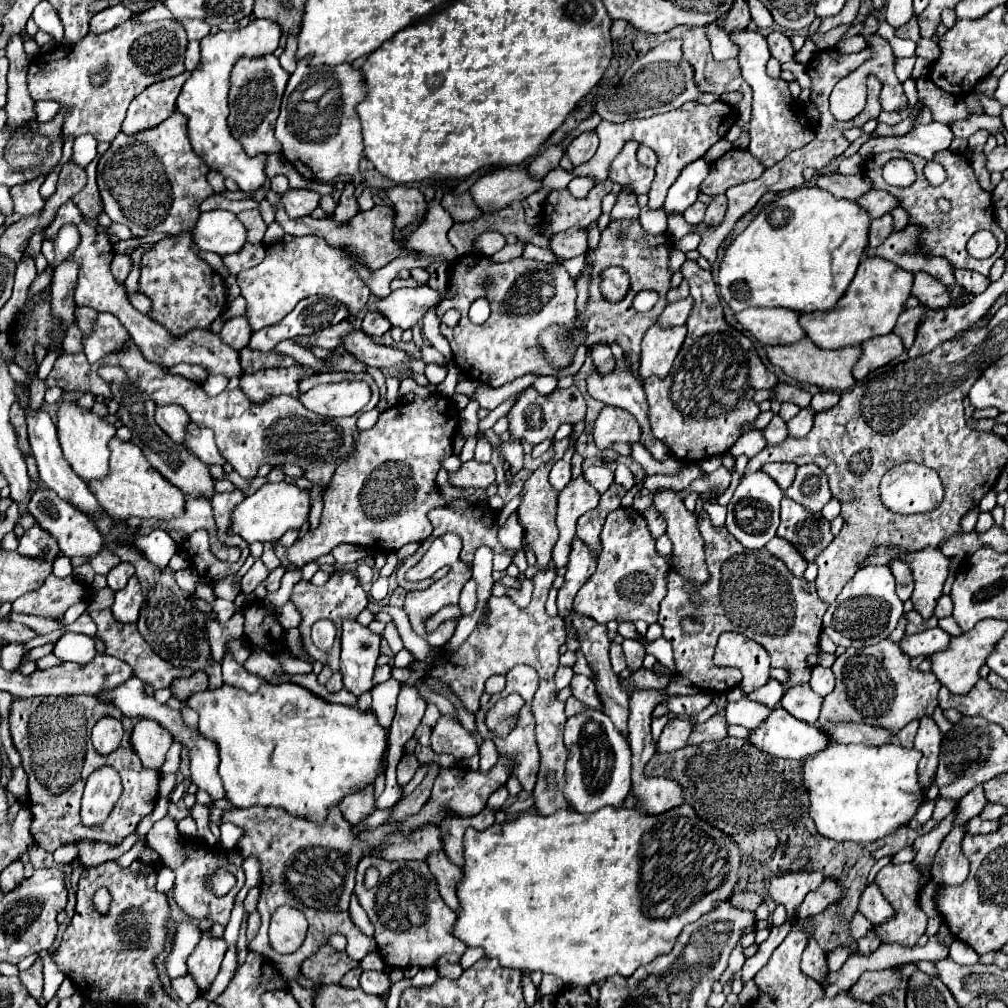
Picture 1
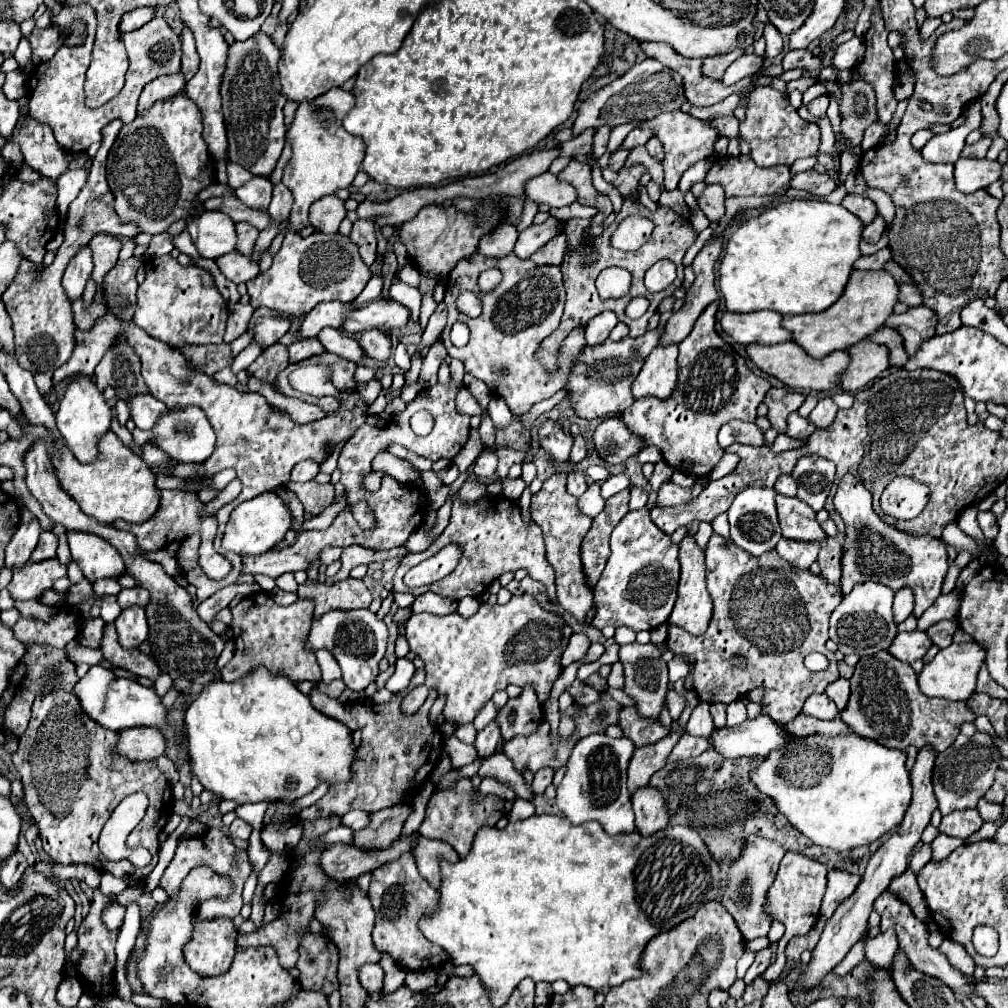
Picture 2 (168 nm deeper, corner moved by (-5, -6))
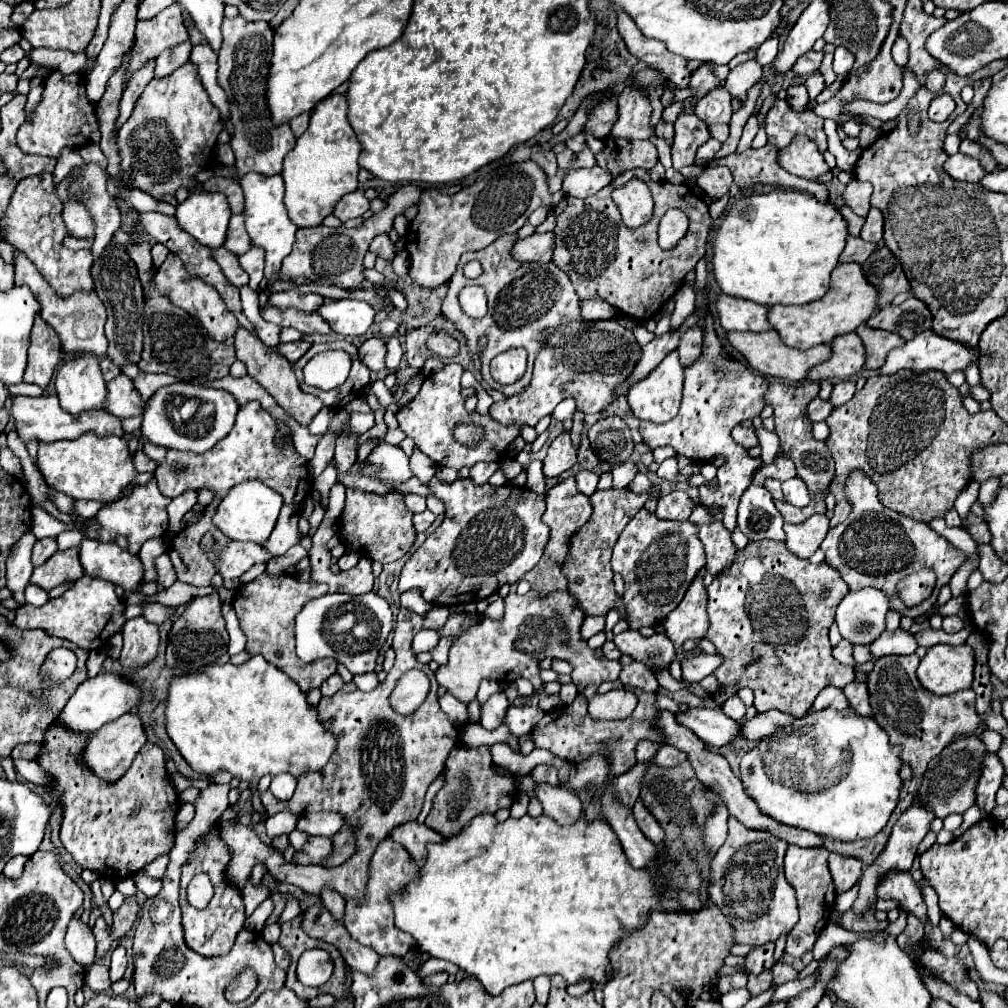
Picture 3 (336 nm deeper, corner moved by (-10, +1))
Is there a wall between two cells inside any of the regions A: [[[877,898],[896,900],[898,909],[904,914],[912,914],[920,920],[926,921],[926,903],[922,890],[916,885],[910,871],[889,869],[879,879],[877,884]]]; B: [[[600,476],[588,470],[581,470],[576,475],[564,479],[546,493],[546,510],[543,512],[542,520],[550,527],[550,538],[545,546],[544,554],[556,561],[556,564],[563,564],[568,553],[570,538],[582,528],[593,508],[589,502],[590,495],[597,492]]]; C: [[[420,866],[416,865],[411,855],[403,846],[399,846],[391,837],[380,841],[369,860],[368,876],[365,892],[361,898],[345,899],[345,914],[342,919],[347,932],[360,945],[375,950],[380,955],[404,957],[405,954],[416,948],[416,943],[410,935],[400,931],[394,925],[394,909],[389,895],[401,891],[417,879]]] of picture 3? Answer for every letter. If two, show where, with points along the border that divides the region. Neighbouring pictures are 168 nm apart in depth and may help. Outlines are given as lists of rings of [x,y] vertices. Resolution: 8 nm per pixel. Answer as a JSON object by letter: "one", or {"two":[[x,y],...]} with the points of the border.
{"A":"one","B":{"two":[[574,476],[576,488],[588,497]]},"C":"one"}

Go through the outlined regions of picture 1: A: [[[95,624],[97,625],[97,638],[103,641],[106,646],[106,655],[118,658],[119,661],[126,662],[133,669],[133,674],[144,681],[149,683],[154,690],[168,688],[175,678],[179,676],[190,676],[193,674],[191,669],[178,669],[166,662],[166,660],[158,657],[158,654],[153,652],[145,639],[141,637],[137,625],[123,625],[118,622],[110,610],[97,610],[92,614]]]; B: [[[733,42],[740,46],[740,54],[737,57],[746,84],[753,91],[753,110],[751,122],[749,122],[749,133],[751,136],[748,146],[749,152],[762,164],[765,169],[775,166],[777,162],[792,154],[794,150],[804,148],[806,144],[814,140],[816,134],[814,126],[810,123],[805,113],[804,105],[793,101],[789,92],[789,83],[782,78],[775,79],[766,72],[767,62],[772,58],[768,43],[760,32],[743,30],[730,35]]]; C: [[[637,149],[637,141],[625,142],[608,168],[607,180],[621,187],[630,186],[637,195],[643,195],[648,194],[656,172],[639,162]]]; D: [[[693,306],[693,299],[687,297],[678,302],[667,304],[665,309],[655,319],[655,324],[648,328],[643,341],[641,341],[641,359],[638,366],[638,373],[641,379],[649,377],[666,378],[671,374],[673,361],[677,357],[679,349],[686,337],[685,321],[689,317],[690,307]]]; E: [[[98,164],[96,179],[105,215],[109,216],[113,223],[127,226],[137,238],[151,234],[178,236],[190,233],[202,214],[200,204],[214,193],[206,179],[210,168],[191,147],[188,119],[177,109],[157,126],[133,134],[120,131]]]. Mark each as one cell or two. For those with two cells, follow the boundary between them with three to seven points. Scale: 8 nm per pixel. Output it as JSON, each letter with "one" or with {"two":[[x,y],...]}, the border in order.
{"A":"one","B":"one","C":"one","D":{"two":[[655,324],[660,328],[684,325]]},"E":"one"}

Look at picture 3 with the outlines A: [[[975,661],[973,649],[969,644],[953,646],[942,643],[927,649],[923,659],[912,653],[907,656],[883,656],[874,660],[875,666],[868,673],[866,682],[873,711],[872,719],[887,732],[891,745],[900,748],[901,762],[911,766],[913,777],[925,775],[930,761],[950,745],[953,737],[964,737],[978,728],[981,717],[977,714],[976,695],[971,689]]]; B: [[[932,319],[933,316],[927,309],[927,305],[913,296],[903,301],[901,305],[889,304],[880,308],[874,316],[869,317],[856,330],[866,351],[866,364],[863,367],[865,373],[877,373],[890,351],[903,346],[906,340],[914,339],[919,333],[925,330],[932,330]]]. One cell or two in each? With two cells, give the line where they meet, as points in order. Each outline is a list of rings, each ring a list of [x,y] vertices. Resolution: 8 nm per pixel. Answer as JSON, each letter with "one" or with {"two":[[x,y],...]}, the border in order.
{"A":{"two":[[920,659],[915,673],[917,680],[927,690],[941,695],[970,688]]},"B":{"two":[[864,324],[895,332],[905,340]]}}

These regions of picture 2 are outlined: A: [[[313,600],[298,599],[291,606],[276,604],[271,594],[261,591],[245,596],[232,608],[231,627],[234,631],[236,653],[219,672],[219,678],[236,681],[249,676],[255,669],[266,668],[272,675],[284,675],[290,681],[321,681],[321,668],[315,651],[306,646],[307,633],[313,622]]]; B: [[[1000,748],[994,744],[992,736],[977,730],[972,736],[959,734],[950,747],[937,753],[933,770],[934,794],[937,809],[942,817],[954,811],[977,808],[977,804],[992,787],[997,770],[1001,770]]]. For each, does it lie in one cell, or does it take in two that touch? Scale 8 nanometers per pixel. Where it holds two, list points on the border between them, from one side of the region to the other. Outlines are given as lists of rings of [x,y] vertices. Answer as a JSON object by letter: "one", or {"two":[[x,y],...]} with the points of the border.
{"A":"one","B":"one"}

